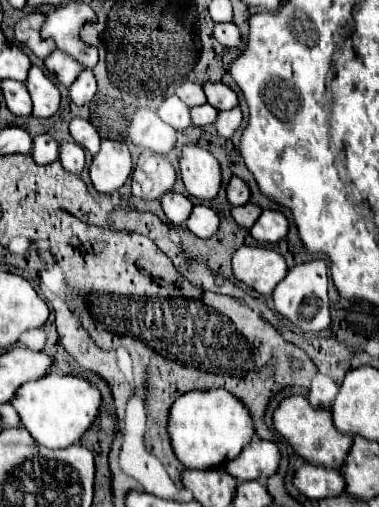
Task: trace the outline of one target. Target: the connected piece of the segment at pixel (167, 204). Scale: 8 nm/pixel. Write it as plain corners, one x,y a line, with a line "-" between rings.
174,191
164,193
164,197
160,199
160,205
162,205
164,215
170,225
184,225
186,217
190,217
190,211
192,211
190,199
184,195
178,195

